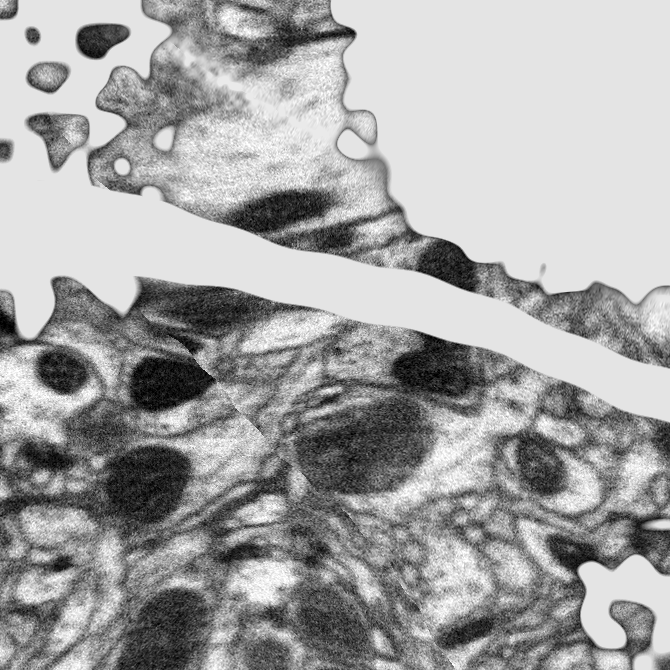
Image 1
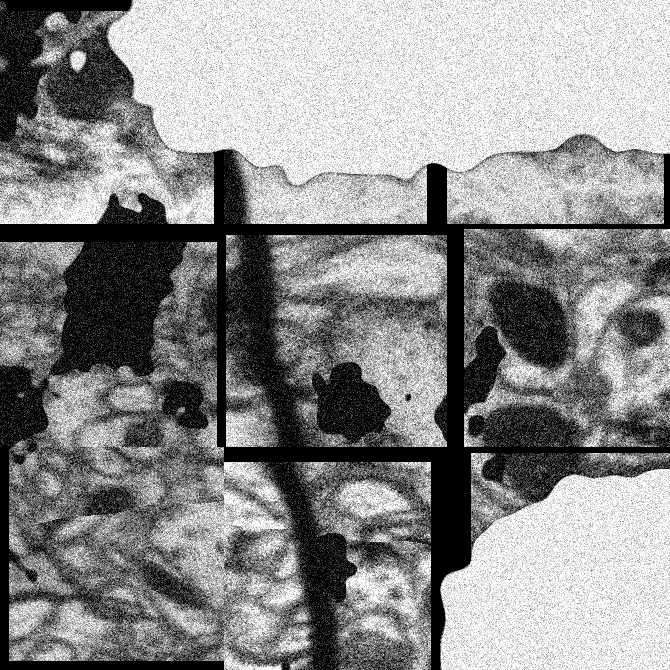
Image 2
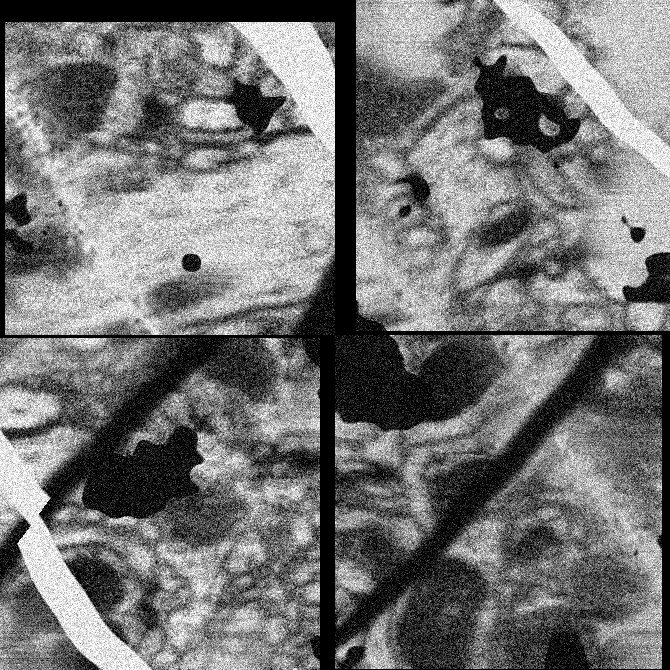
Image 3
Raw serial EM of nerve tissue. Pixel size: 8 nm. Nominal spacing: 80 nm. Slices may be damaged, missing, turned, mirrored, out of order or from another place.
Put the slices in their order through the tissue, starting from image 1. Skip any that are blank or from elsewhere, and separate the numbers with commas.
1, 2, 3

